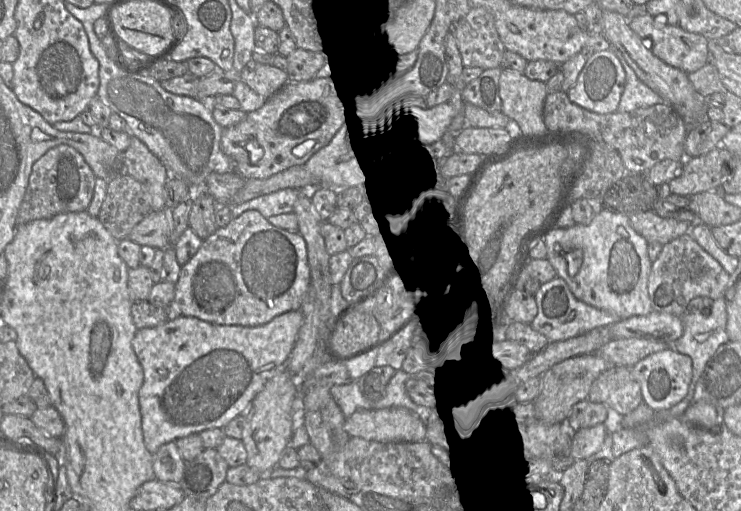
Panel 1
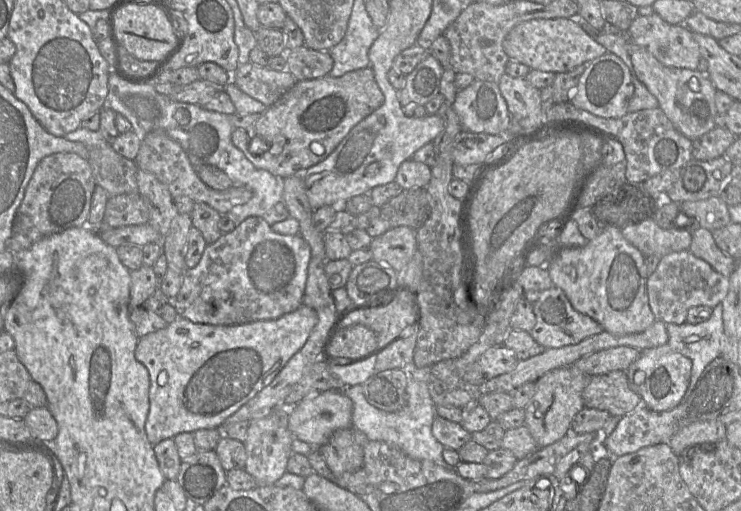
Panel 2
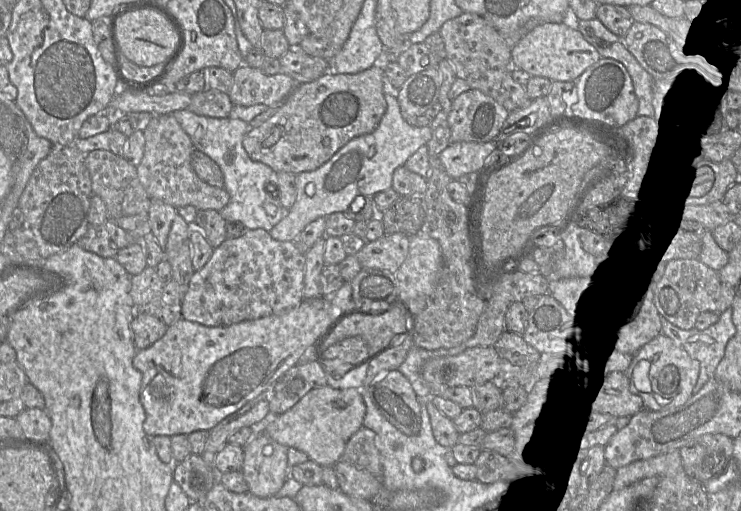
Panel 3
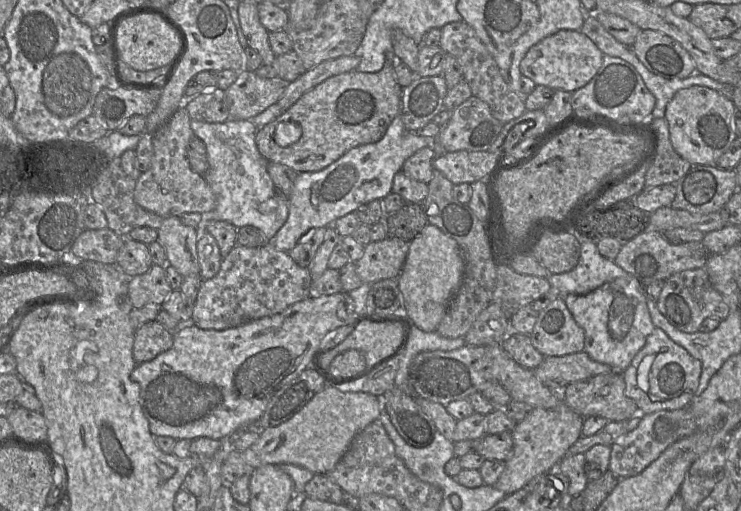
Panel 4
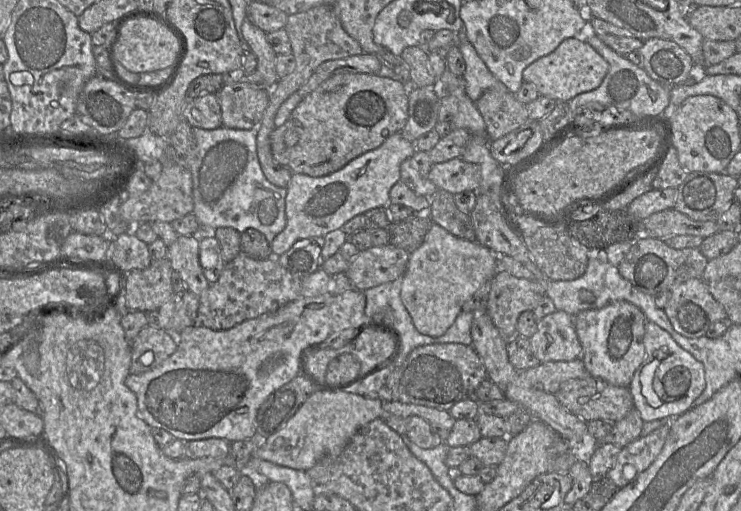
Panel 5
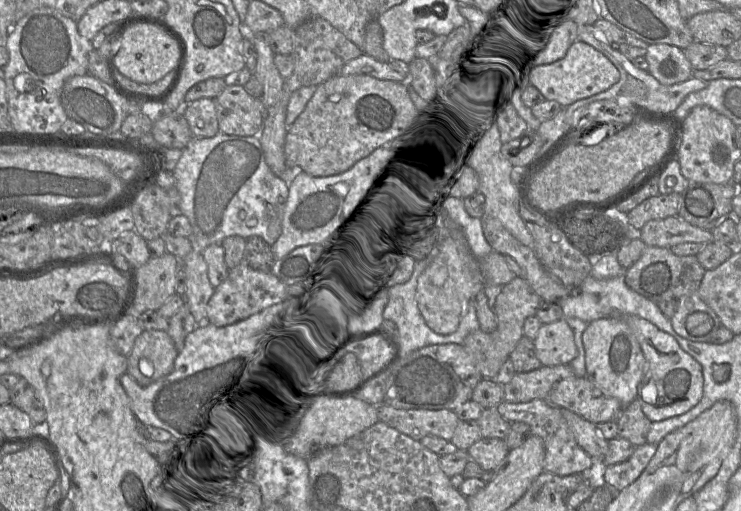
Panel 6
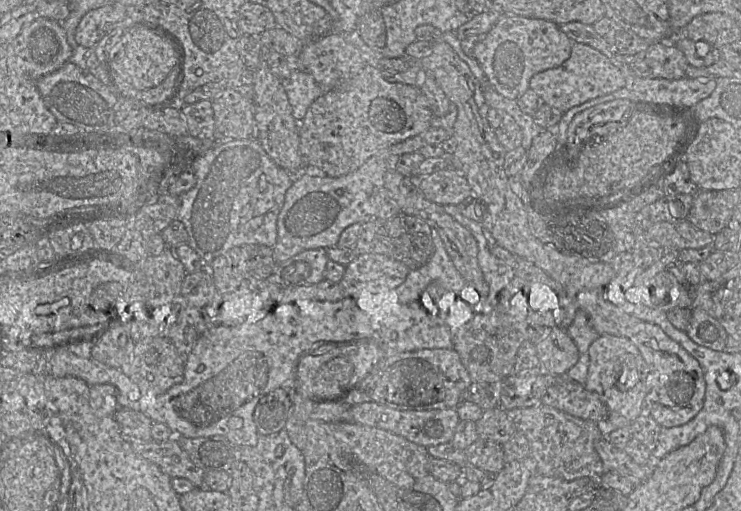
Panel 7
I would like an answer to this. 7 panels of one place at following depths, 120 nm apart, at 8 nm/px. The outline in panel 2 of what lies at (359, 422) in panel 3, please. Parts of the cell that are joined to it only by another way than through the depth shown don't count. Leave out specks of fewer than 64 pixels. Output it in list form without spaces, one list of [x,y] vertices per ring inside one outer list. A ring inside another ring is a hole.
[[[328,390],[305,397],[296,405],[290,405],[287,424],[294,438],[319,449],[335,431],[352,427],[352,411],[353,402],[343,391]]]

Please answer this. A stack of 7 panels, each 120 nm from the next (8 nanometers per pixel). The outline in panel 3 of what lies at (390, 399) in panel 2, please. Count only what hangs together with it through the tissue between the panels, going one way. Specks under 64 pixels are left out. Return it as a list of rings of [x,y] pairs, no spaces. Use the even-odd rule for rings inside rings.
[[[399,370],[376,378],[367,390],[375,407],[399,431],[407,436],[420,433],[422,401]]]

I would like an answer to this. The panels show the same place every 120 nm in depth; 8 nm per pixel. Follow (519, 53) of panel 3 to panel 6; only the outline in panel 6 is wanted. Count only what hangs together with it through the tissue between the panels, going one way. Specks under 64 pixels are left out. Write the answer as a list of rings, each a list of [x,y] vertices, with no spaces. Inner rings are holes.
[[[574,41],[556,61],[532,67],[526,74],[525,85],[534,89],[542,101],[555,101],[561,107],[568,107],[578,100],[606,91],[619,79],[618,69],[605,55],[585,42]]]

